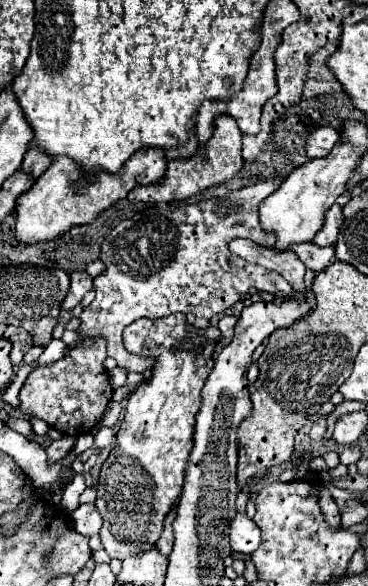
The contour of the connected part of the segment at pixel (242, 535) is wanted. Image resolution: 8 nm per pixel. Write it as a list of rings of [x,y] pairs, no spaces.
[[[235,513],[231,529],[229,529],[229,541],[235,553],[249,555],[259,547],[261,531],[245,513]]]

